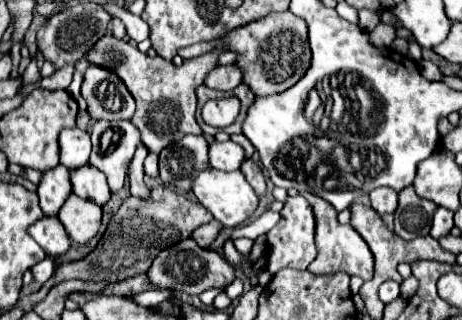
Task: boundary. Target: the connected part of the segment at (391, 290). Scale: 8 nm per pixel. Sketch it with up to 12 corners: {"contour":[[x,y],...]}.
{"contour":[[386,280],[380,286],[380,300],[390,304],[400,296],[398,282]]}

